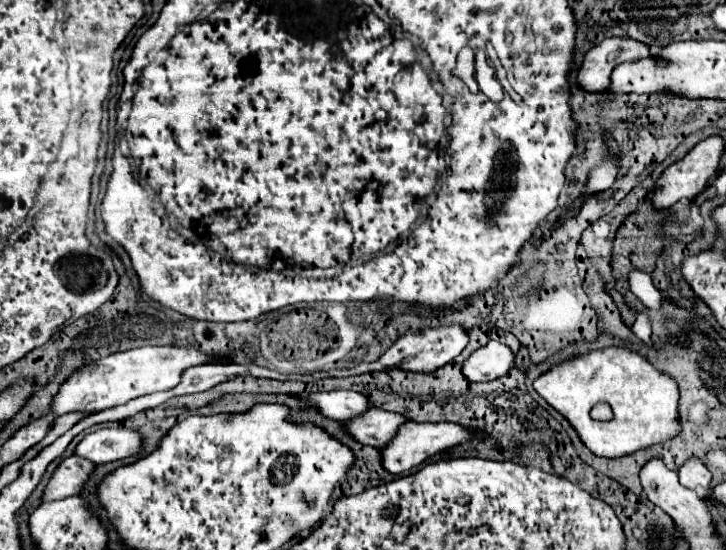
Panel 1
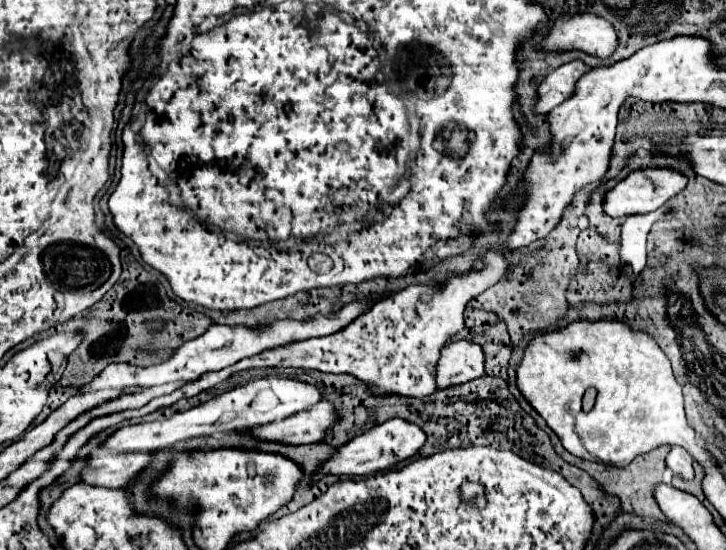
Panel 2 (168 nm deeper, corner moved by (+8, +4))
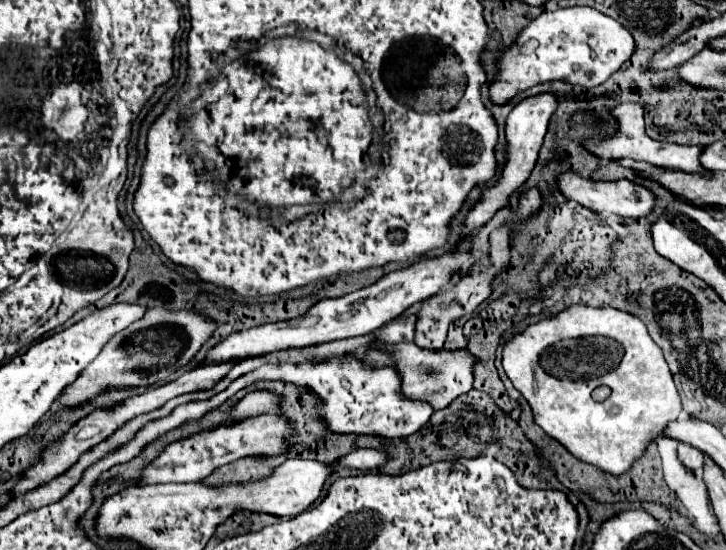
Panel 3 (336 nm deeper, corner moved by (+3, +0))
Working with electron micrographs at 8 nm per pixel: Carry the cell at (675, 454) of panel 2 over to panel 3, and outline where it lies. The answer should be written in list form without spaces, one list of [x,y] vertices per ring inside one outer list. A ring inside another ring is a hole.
[[[680,443],[680,445],[678,445],[678,459],[680,459],[680,463],[682,463],[686,469],[690,469],[690,471],[696,471],[696,469],[702,467],[702,461],[704,461],[702,455],[704,455],[704,453],[698,451],[698,449],[694,449],[692,445],[686,445],[686,443]]]

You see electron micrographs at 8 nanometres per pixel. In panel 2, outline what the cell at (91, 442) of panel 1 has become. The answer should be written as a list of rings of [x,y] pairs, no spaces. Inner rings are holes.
[[[265,377],[257,381],[249,381],[245,385],[237,385],[189,411],[175,413],[169,419],[153,421],[153,423],[139,423],[127,425],[113,433],[107,441],[107,449],[171,449],[177,441],[185,441],[191,437],[215,437],[227,431],[265,425],[269,421],[279,421],[281,417],[289,417],[289,413],[297,413],[309,405],[321,401],[321,393],[313,389],[313,385],[305,385],[303,381],[285,379],[285,377]]]

